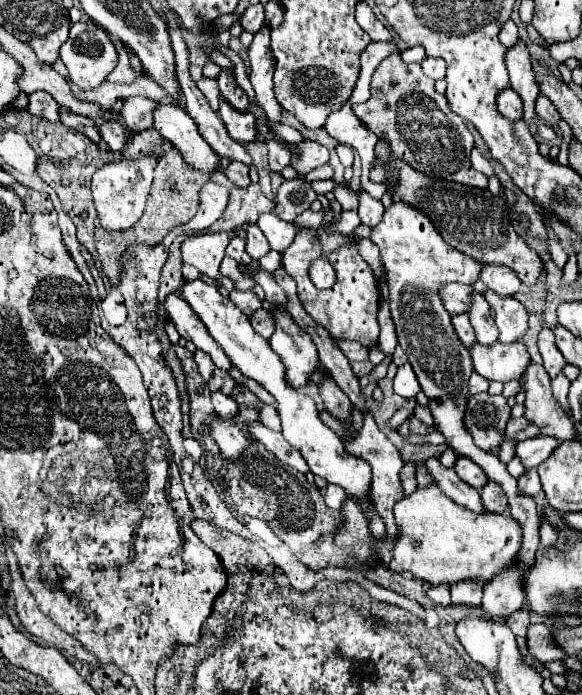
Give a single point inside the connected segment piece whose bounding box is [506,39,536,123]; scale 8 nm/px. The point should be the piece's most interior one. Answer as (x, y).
(522, 81)

